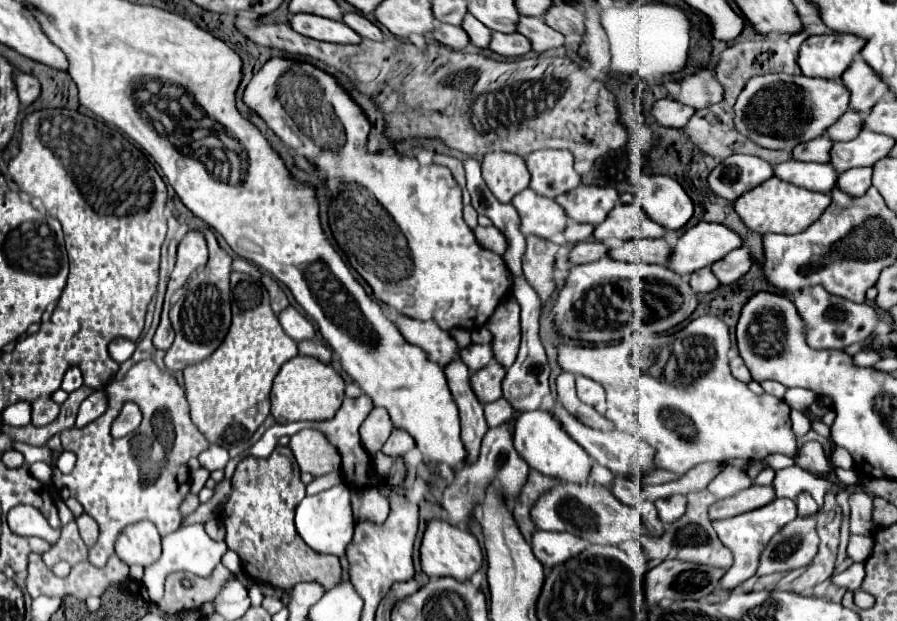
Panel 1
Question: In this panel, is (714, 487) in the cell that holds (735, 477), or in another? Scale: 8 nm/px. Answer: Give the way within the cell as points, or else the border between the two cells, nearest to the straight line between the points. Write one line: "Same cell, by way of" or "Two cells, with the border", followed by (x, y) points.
Same cell, by way of (727, 488)

